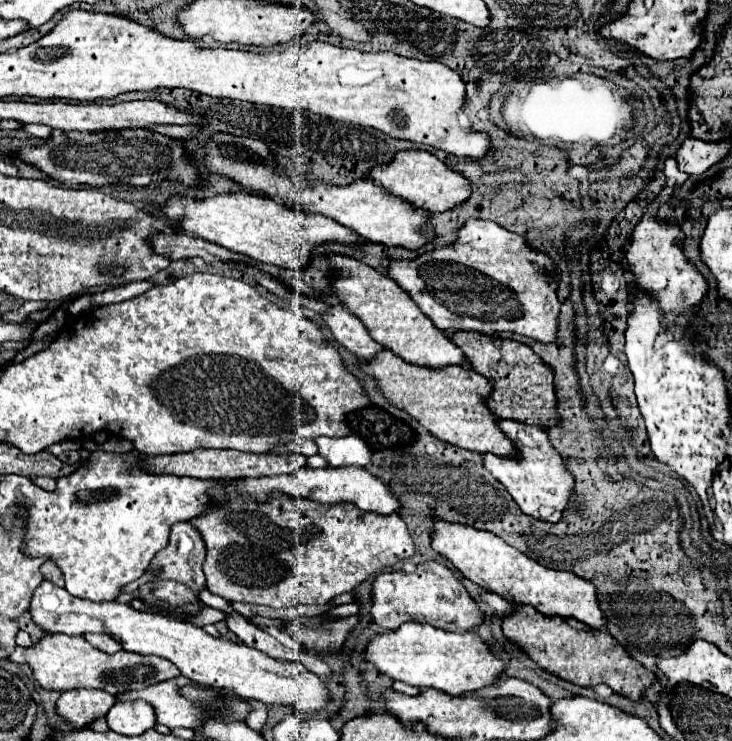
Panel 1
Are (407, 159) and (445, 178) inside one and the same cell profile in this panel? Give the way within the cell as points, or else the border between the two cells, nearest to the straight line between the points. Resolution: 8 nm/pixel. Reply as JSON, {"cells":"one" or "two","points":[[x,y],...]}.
{"cells":"one","points":[[427,178]]}

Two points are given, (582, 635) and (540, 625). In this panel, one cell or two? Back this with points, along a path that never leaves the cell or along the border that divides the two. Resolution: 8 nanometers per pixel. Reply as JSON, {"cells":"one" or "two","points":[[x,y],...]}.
{"cells":"one","points":[[562,628]]}

